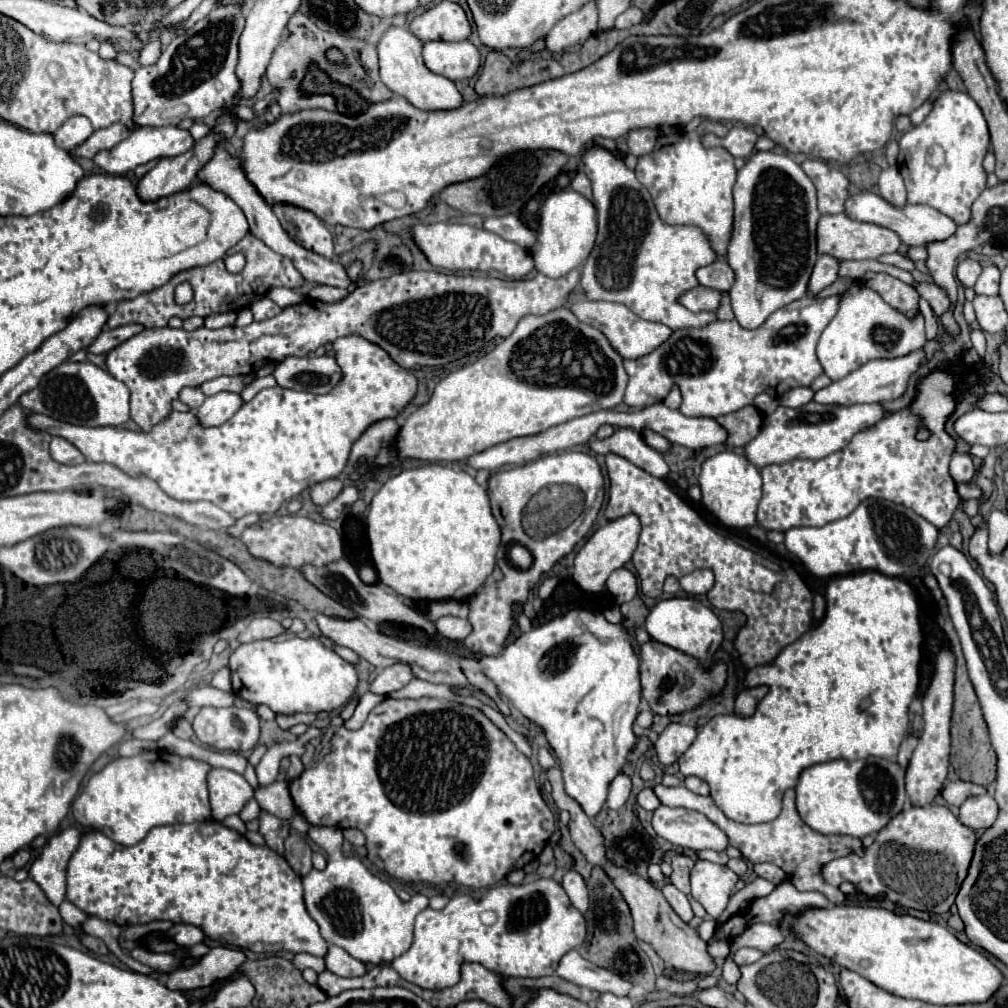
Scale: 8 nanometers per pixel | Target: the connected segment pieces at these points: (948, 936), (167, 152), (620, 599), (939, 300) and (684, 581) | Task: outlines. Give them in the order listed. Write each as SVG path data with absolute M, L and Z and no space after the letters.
M832 906L822 910L806 910L798 916L786 916L782 924L792 926L798 940L808 944L814 952L834 958L842 968L858 972L862 978L870 980L878 988L902 996L916 998L930 1004L952 1006L952 1004L984 1004L1002 986L1002 972L976 948L960 942L948 928L936 922L924 922L914 916L898 916L884 908L864 908L864 906Z
M162 126L162 128L138 128L134 132L130 132L128 138L124 138L120 144L116 144L110 150L102 150L98 152L92 160L96 166L100 166L104 172L108 174L128 174L132 172L136 166L146 164L150 160L158 160L158 158L172 158L172 156L180 156L184 152L188 152L194 146L194 138L190 136L188 130L178 128L178 126Z
M618 568L610 574L608 582L606 582L606 588L612 592L612 596L616 598L618 604L624 604L624 602L630 602L636 592L638 592L638 580L636 580L636 574L630 572L628 568Z
M918 284L918 292L920 292L922 298L926 298L930 302L930 306L932 306L936 316L940 316L942 312L948 310L950 300L948 300L948 296L936 284Z
M708 568L694 570L680 578L680 586L682 586L682 590L686 590L688 594L694 594L694 596L706 594L714 586L714 574Z

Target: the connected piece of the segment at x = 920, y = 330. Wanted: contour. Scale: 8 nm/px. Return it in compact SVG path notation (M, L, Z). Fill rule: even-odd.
M862 282L852 284L848 290L844 290L842 300L838 304L836 316L830 320L830 324L824 328L820 340L818 340L818 360L824 368L824 372L832 380L840 380L848 376L850 372L858 370L868 360L876 358L896 358L910 354L912 350L918 350L926 342L924 334L924 316L906 316L904 312L892 308L874 292L872 288L864 286Z

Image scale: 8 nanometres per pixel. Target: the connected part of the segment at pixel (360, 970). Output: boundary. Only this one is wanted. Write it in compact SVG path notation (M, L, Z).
M334 944L328 946L324 962L326 962L326 970L330 970L338 976L344 976L344 978L366 974L366 964L364 962L352 958L346 950L342 950L340 946L334 946Z

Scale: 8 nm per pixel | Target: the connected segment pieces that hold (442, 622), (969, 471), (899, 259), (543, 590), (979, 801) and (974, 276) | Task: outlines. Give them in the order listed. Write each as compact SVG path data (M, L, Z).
M442 616L436 620L436 630L450 640L464 640L470 634L470 622L456 616Z
M954 452L952 458L950 458L950 476L952 476L956 482L972 482L974 476L976 476L972 458L970 458L968 454Z
M894 252L894 254L886 254L886 256L880 256L878 258L878 262L884 262L884 264L892 264L892 266L896 266L896 268L902 268L902 270L914 270L914 262L912 260L908 260L906 256L902 256L902 254L898 254L898 252Z
M547 577L543 580L543 583L541 581L538 586L538 594L540 598L544 600L549 598L553 594L558 584L559 578L557 577Z
M990 794L982 796L972 796L960 806L960 822L966 824L968 828L990 828L998 816L998 804Z
M966 258L966 260L962 260L962 262L958 264L956 276L958 276L958 280L960 280L964 286L974 286L976 280L978 280L978 276L980 276L980 272L982 272L980 262L976 262L976 260L972 260L972 258Z

